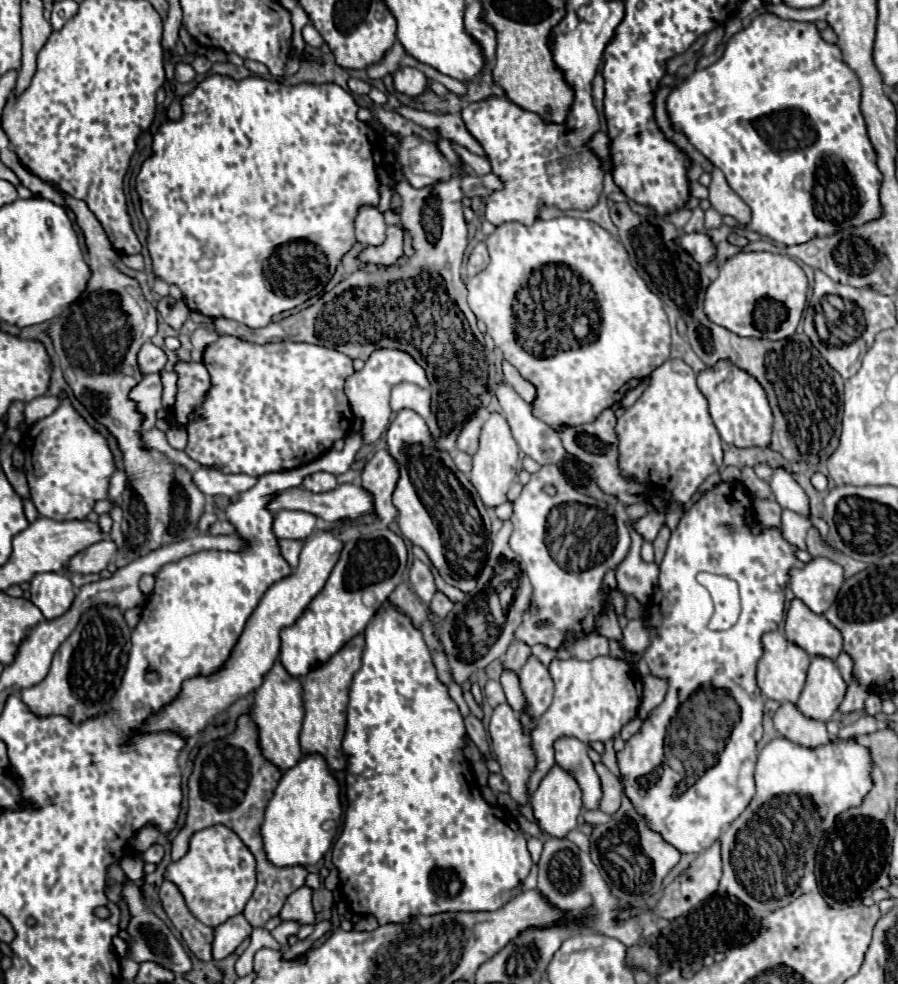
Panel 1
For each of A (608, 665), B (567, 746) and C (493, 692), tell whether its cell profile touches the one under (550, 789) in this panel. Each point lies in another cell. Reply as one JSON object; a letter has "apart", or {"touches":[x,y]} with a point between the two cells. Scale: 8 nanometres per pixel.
{"A":{"touches":[542,778]},"B":{"touches":[575,782]},"C":"apart"}

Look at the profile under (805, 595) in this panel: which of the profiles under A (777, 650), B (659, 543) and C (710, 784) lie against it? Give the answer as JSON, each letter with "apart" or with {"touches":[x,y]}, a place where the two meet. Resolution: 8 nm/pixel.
{"A":"apart","B":"apart","C":{"touches":[794,568]}}

